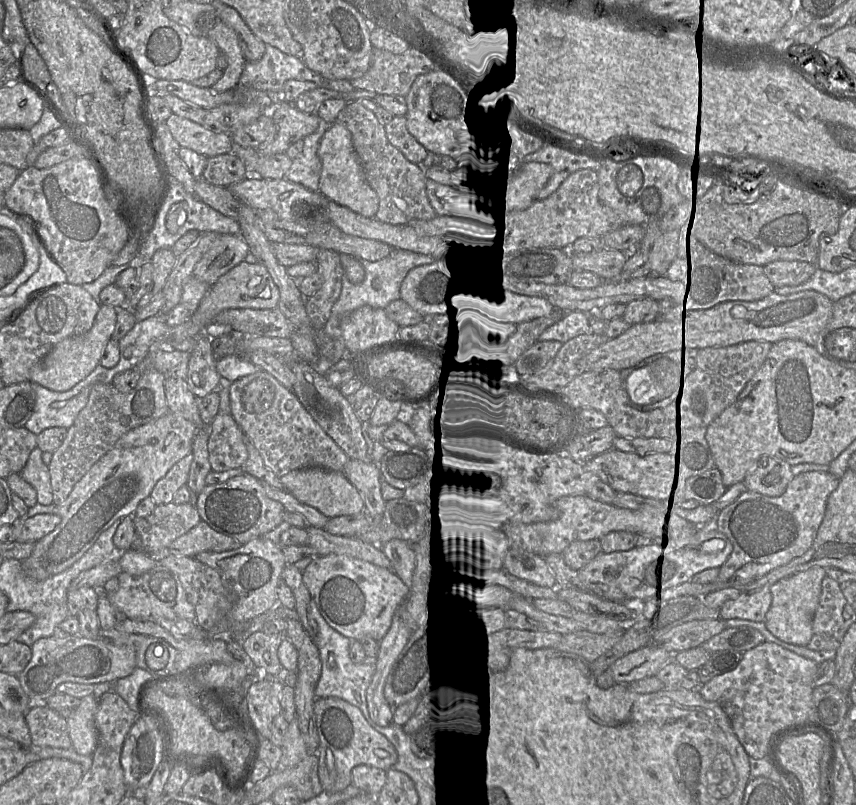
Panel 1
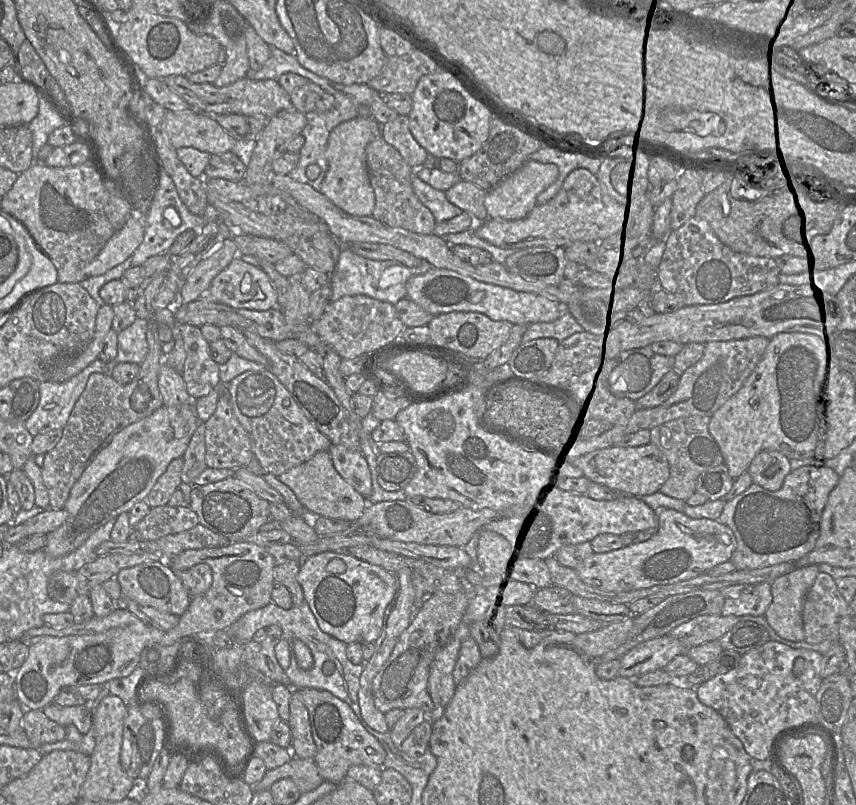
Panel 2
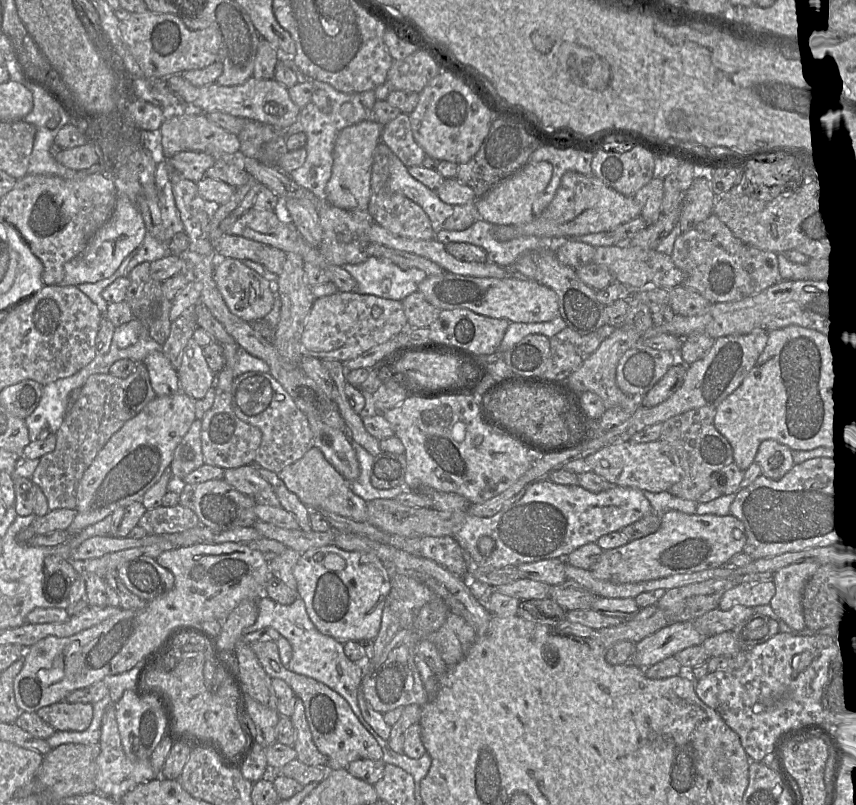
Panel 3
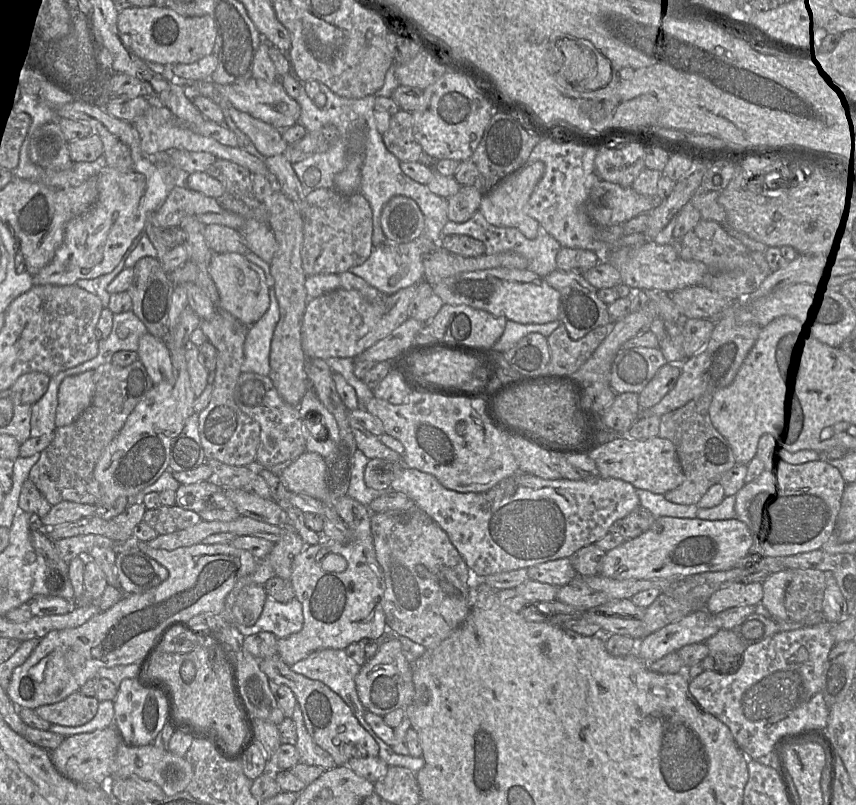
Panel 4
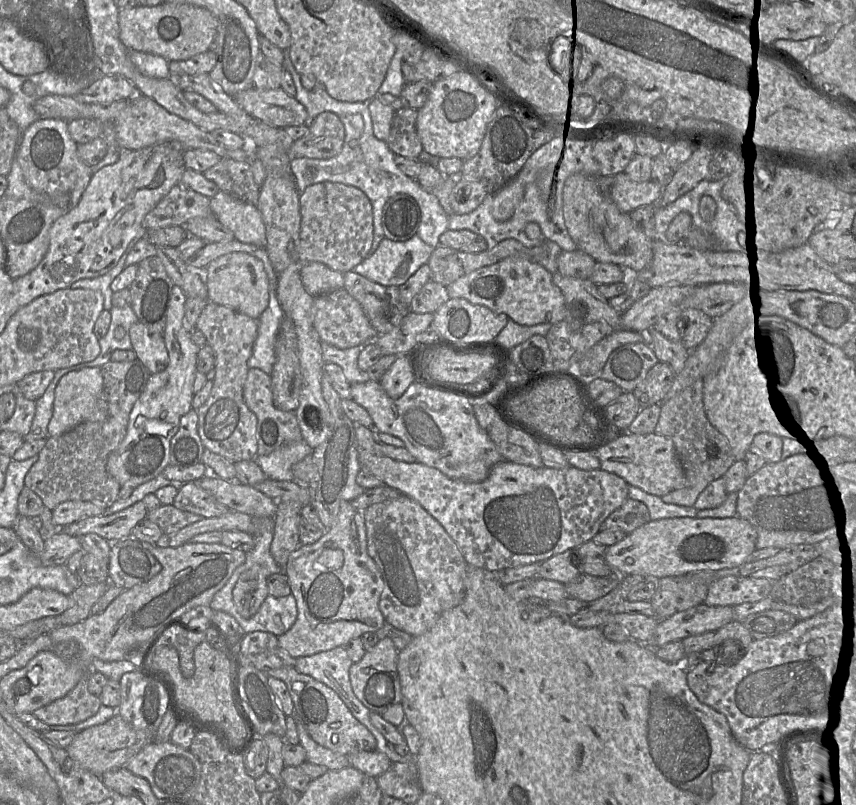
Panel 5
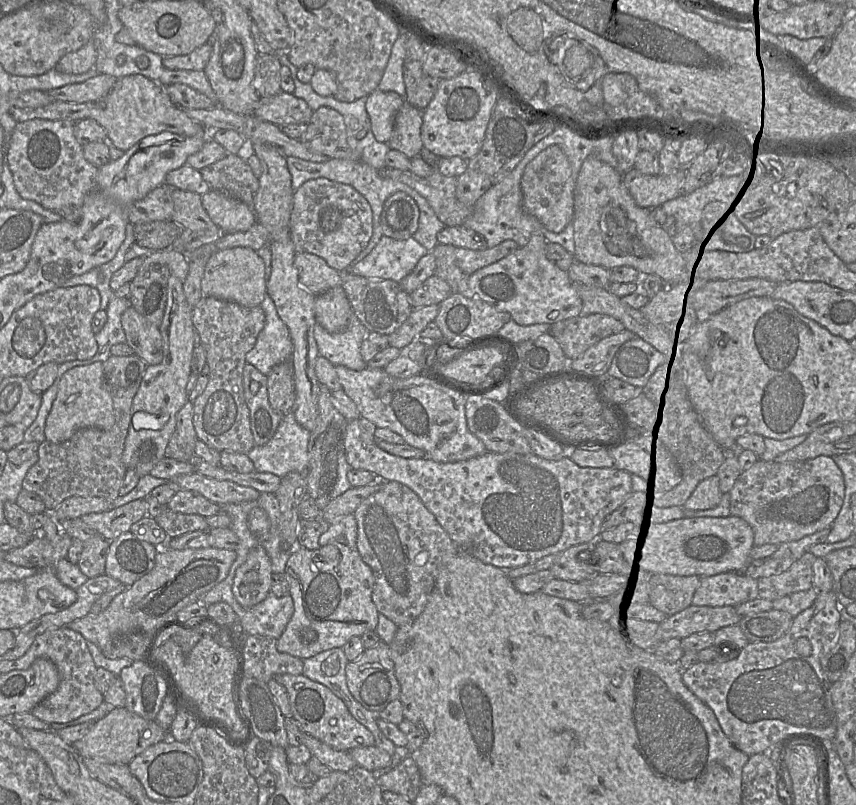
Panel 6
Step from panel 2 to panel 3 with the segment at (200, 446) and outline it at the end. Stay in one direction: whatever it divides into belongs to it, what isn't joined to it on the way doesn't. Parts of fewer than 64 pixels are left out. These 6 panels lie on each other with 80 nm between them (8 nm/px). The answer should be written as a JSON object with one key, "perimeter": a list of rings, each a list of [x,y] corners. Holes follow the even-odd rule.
{"perimeter":[[[195,419],[173,453],[170,469],[174,476],[183,479],[204,464],[201,442],[201,420]]]}

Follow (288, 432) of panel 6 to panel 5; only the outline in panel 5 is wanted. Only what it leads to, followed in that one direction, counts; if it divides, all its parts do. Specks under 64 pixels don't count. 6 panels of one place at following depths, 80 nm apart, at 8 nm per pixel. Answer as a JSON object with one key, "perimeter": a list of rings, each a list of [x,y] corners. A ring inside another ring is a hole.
{"perimeter":[[[302,439],[283,446],[269,455],[257,455],[254,461],[268,479],[294,481],[292,466],[312,454],[312,448]]]}

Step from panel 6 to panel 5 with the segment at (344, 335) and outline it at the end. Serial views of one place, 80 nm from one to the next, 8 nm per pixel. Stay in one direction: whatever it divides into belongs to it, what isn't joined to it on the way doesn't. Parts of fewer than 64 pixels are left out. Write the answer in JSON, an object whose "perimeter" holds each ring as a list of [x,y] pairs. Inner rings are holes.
{"perimeter":[[[321,341],[321,350],[324,363],[338,365],[350,384],[365,383],[369,379],[368,371],[362,371],[358,367],[358,358],[363,346],[348,349],[339,349]]]}

